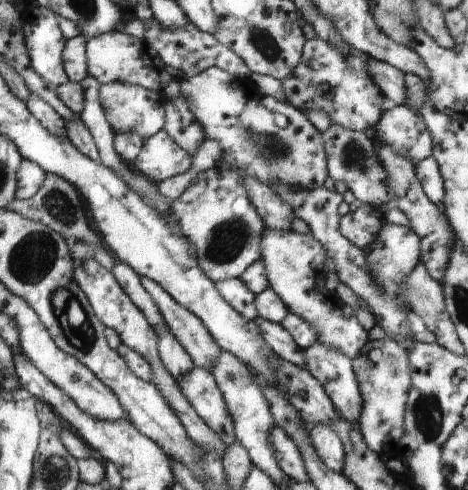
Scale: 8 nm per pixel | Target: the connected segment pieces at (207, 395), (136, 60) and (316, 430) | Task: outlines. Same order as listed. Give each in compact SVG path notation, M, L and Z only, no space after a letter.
M194 366L178 381L178 384L182 394L189 400L198 416L225 445L231 445L237 440L233 418L210 371Z
M120 31L104 33L87 40L85 55L88 75L96 78L100 85L120 81L140 85L146 87L146 90L153 90L157 93L163 92L166 77L163 74L162 66L142 39Z
M320 424L309 430L311 445L326 465L326 468L336 474L342 473L345 459L343 442L331 425Z

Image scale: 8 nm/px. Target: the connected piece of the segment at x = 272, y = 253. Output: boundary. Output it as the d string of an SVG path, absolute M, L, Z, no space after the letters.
M265 228L260 246L261 259L267 272L269 287L282 299L289 312L302 317L316 328L318 343L325 344L352 360L356 359L362 347L369 341L368 329L361 320L360 313L345 305L335 292L326 289L327 270L324 262L328 256L322 244L313 237L312 233L301 235L292 229L288 231L268 231Z

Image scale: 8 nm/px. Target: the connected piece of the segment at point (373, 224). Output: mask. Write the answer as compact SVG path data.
M362 203L355 211L349 211L339 218L339 231L360 250L367 251L376 240L382 218L376 214L376 208Z

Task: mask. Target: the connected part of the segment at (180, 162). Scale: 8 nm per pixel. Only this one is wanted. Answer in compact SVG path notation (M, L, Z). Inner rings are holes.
M162 128L144 141L134 166L152 182L165 181L188 172L192 156Z

